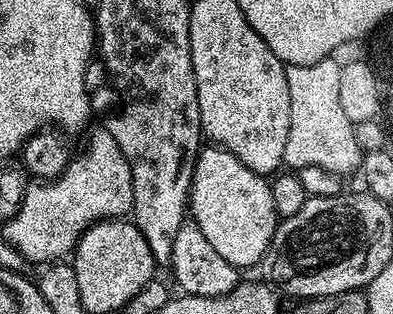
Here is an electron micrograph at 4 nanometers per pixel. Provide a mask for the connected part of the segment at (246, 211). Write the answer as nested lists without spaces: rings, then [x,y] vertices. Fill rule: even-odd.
[[[216,144],[206,145],[198,153],[197,163],[193,166],[193,181],[189,183],[187,210],[192,225],[207,236],[211,248],[215,248],[227,264],[238,268],[256,267],[260,263],[279,221],[266,175],[255,173],[230,150],[223,150]]]

